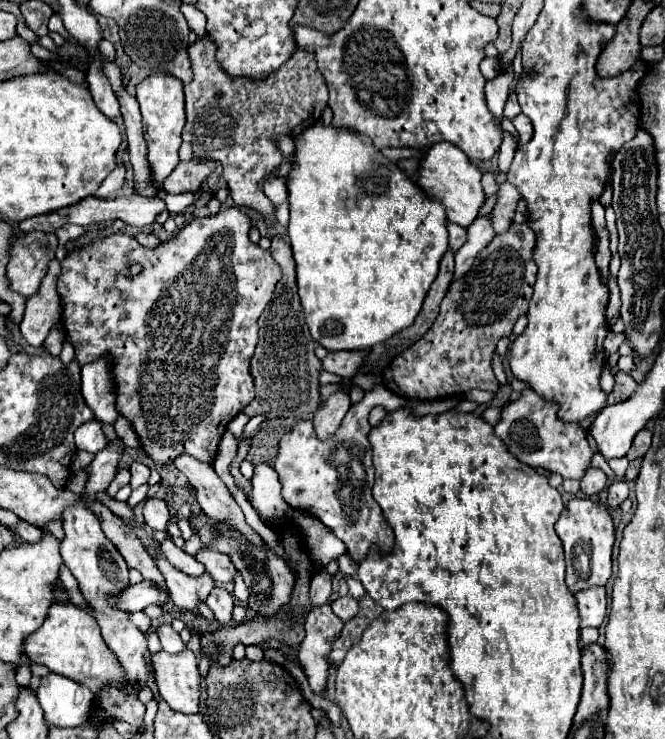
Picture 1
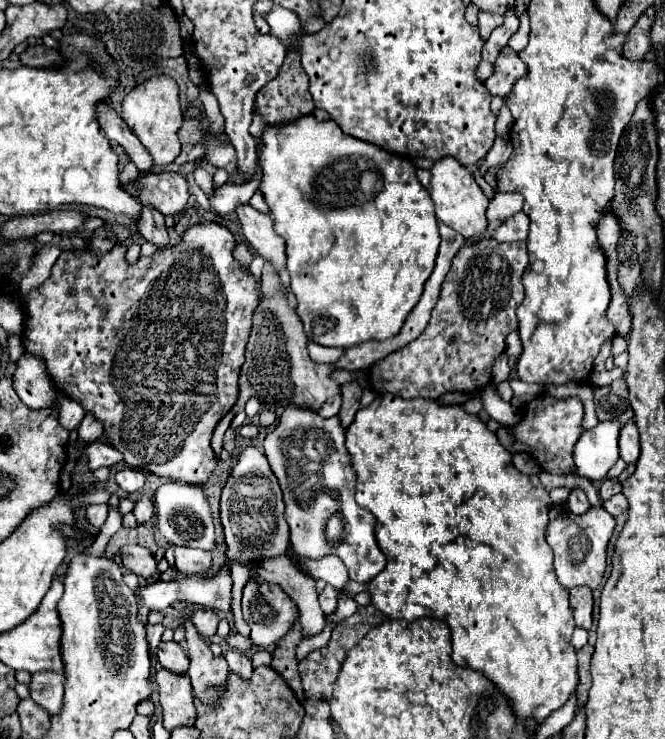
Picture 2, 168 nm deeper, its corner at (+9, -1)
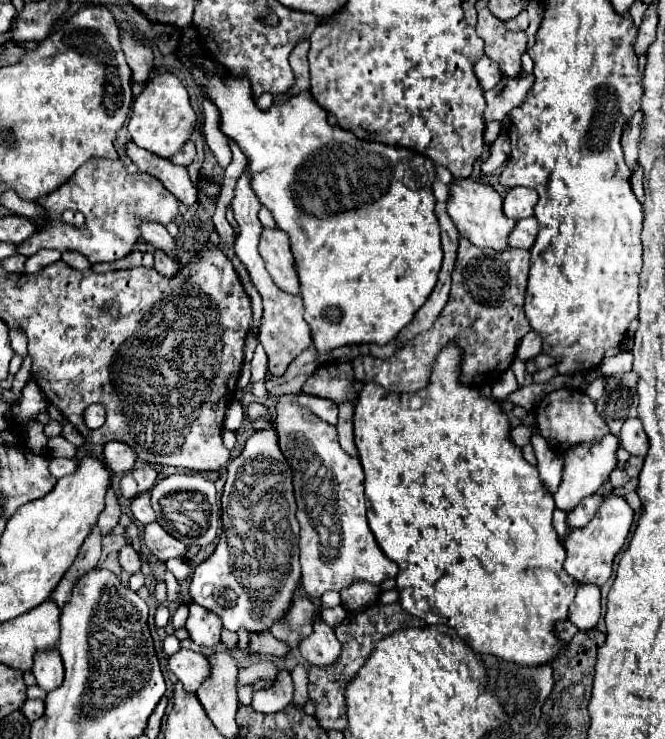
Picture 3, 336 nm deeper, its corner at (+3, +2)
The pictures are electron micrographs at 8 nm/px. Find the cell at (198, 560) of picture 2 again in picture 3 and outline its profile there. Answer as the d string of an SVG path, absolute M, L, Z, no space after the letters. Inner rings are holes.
M159 523L145 525L143 541L159 561L167 561L167 559L173 559L173 557L183 557L183 553L187 551L187 547L179 539L171 537Z

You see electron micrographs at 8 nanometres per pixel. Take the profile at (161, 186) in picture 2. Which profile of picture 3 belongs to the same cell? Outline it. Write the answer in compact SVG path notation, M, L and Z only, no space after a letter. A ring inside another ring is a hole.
M91 159L83 167L75 171L75 175L63 183L53 193L35 199L45 209L43 221L45 225L37 229L23 245L17 247L17 253L31 257L41 249L59 249L63 251L79 251L89 259L89 263L113 263L123 259L135 249L135 243L141 239L139 225L153 221L167 225L177 215L179 201L159 185L159 179L147 173L129 175L123 167L121 159ZM73 209L83 213L83 225L69 225L61 221L63 211Z

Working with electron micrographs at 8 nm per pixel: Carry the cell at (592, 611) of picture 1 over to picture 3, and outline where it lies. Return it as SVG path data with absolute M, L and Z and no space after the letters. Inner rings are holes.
M579 585L575 601L569 605L569 621L581 631L589 631L597 625L599 617L601 617L599 587Z

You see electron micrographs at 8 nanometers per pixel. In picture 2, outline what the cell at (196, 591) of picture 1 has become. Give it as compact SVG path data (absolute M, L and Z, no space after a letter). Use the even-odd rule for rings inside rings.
M185 606L181 610L181 626L185 628L185 640L189 646L189 678L193 684L193 692L197 698L201 698L205 704L217 704L229 666L224 656L215 658L209 652L209 646L203 641L202 637L191 622L191 610Z

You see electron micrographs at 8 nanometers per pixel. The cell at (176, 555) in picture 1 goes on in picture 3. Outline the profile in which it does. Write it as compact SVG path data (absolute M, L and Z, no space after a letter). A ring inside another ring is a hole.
M125 545L125 547L121 547L121 551L119 551L119 565L121 565L123 571L135 573L135 571L141 569L143 561L141 561L141 557L133 551L131 545Z

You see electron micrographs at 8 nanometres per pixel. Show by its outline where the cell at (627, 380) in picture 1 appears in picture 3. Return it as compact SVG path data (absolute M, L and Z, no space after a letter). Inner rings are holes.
M623 373L615 377L605 377L605 395L597 401L599 415L607 421L611 433L619 435L621 425L629 417L637 417L637 373Z

